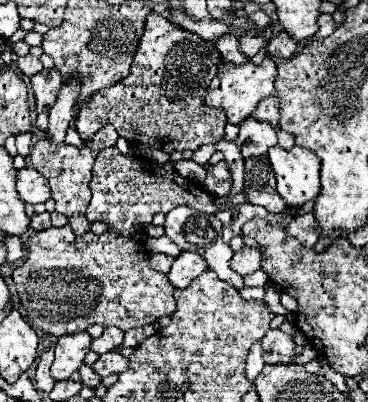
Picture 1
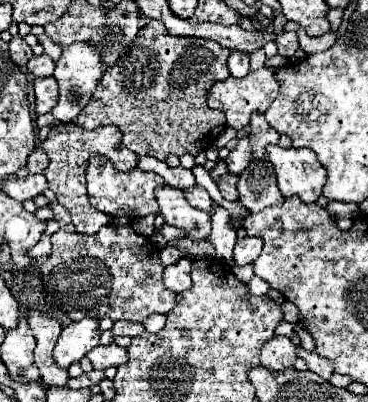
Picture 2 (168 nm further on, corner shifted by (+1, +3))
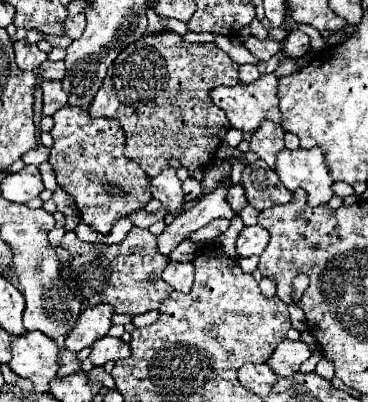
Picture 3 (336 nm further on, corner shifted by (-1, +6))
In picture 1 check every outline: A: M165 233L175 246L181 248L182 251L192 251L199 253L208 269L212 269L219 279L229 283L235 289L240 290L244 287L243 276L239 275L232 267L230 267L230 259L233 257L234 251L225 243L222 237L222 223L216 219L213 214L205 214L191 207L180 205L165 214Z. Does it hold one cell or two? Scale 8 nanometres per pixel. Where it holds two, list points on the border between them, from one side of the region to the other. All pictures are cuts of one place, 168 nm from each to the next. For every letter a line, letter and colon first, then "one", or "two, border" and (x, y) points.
A: one

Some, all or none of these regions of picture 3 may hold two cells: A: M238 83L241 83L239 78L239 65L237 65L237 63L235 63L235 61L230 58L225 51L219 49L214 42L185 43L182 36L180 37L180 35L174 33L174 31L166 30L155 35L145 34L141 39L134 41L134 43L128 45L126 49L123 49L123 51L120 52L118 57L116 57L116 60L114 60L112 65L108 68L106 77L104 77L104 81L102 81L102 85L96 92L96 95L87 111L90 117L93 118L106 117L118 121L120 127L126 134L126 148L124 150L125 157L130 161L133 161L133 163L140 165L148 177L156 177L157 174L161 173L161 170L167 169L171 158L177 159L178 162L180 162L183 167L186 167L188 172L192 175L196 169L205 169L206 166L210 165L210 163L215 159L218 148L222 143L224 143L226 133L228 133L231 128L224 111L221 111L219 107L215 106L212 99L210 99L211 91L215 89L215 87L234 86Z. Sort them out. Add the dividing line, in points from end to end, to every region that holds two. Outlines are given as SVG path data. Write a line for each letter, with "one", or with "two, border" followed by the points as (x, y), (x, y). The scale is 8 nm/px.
A: one

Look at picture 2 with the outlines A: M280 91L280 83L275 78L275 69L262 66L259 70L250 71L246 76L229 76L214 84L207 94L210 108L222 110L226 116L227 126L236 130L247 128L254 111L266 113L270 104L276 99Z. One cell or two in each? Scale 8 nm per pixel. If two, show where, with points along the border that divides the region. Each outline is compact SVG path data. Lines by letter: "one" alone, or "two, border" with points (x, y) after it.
A: one

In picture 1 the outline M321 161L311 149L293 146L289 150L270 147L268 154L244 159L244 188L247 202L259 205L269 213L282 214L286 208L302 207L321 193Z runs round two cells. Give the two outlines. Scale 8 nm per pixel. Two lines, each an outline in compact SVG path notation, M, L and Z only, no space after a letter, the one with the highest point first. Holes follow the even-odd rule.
M293 146L289 150L270 147L267 154L276 177L277 193L285 200L288 208L302 207L308 201L315 200L321 193L320 169L321 161L311 149Z
M267 155L244 159L244 188L247 202L266 208L269 213L281 215L288 208L277 193L275 173Z

